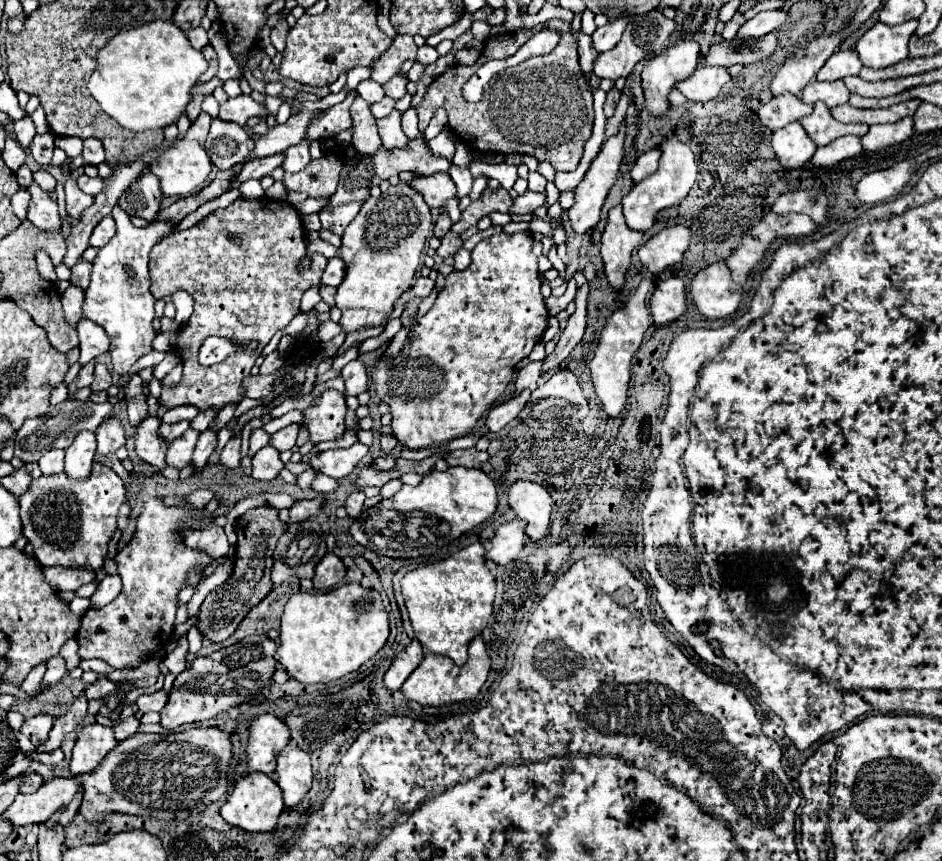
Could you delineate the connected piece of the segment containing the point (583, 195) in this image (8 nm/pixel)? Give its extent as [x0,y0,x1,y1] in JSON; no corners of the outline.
[567,120,625,234]

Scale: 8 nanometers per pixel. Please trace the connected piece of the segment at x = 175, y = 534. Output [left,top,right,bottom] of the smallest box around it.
[75,498,211,668]

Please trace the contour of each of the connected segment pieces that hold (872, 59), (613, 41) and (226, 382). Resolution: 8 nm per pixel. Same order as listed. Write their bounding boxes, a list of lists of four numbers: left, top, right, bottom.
[[855,20,917,68],[591,16,633,52],[149,198,327,412]]

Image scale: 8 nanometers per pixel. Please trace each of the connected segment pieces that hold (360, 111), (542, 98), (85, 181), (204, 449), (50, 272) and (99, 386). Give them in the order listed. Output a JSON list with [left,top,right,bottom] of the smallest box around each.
[[351,98,381,154],[417,20,593,172],[77,174,105,196],[193,430,217,472],[35,252,57,282],[91,362,113,392]]

